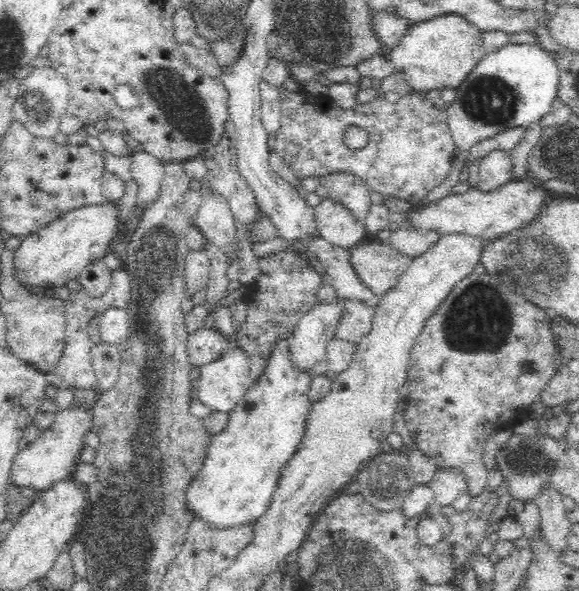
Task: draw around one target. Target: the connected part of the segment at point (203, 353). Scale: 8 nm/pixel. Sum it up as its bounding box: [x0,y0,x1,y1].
[187,328,236,368]

